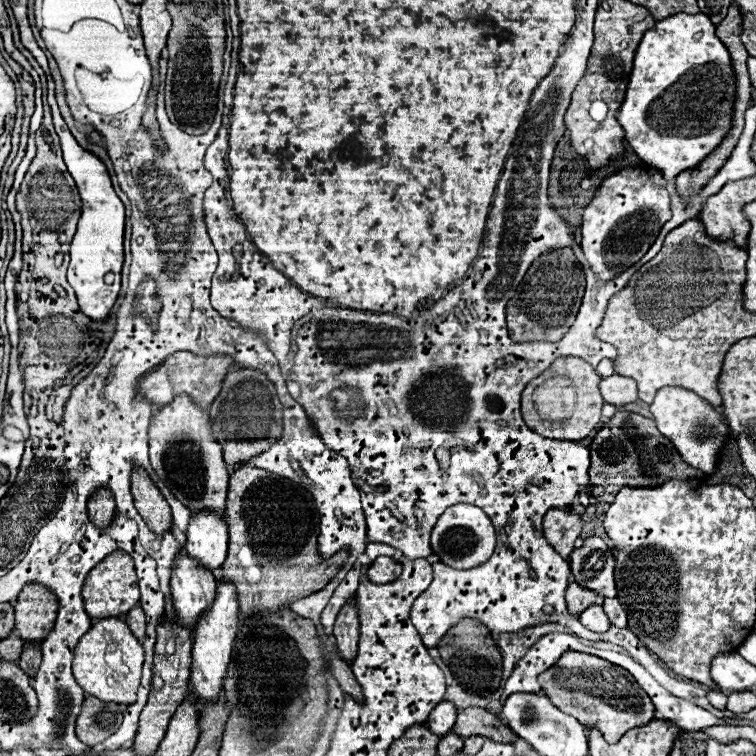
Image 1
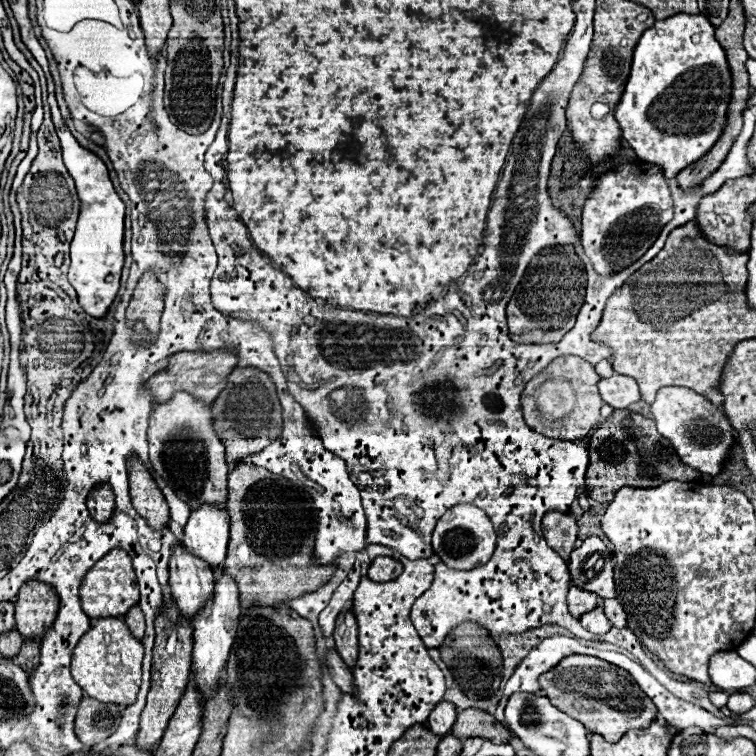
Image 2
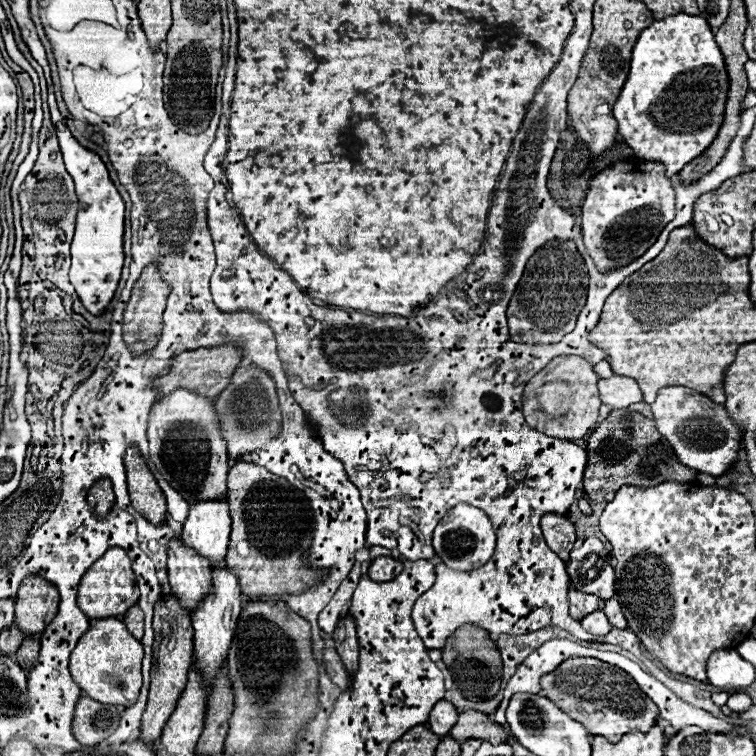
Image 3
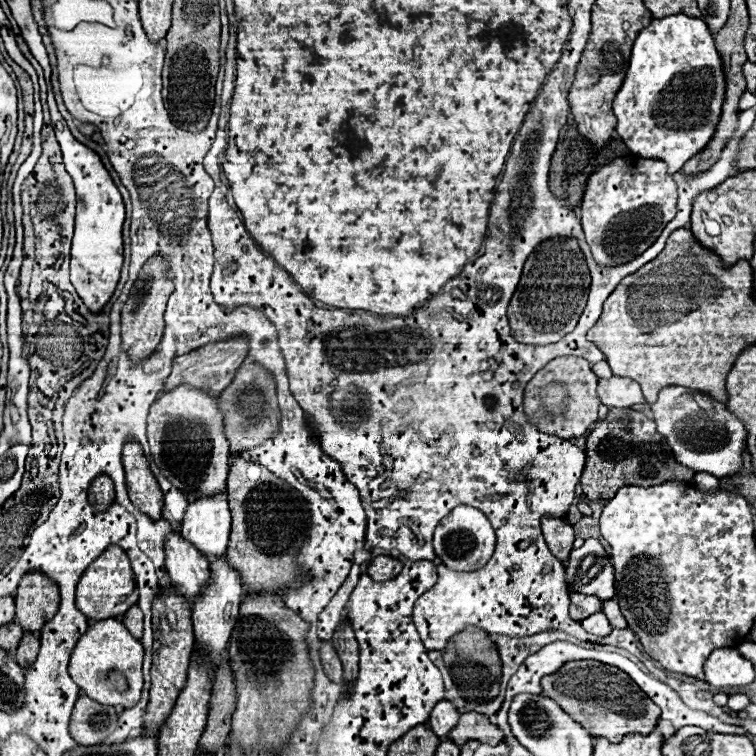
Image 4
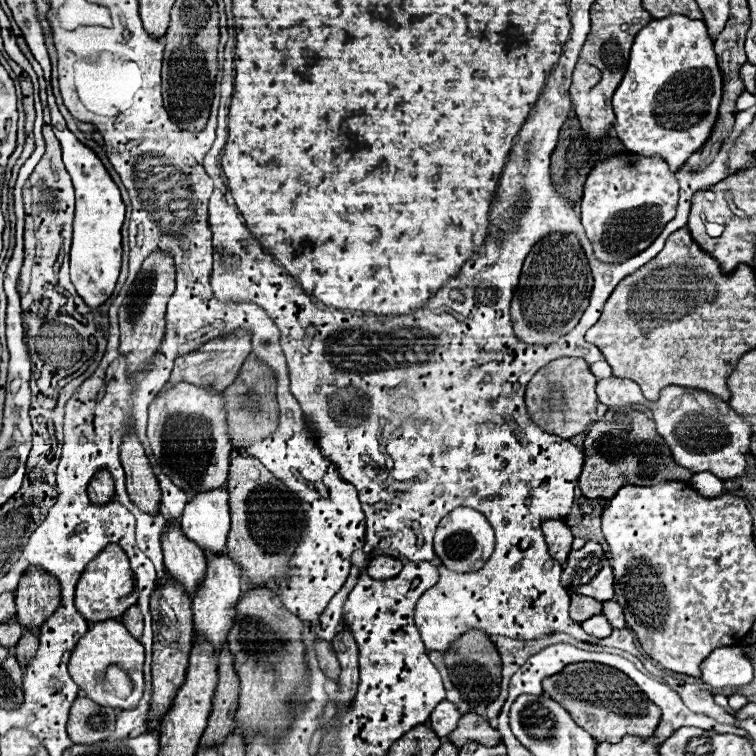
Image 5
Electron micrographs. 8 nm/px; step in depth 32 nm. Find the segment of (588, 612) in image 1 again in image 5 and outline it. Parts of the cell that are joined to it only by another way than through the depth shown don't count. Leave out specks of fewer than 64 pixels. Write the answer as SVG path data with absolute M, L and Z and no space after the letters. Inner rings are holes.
M596 614L596 616L588 618L588 620L584 620L584 622L582 622L582 628L584 628L588 634L596 636L596 638L606 638L606 636L610 636L610 632L612 632L612 626L610 626L608 620L604 618L604 614Z

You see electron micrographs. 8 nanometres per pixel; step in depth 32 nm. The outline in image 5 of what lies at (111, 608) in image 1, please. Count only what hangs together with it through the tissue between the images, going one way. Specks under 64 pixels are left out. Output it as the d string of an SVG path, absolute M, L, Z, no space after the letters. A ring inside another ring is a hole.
M116 544L106 546L84 570L84 574L78 580L76 586L76 608L80 614L84 614L86 620L92 622L104 622L110 618L122 616L130 606L134 606L138 600L136 586L134 586L134 574L130 570L128 556L124 550Z

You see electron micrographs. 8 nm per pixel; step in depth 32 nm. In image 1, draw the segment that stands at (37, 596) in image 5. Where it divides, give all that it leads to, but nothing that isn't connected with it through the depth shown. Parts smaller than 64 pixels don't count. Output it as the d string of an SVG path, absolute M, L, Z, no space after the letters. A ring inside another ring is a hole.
M26 586L16 600L16 632L24 642L40 644L56 622L56 596L44 586Z

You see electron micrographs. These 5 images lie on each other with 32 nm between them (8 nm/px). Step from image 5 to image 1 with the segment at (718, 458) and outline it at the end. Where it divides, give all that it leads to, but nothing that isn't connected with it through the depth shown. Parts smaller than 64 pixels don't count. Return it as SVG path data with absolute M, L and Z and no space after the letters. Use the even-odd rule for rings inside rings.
M662 388L654 402L650 404L650 412L654 414L654 420L658 424L658 430L674 442L684 462L690 466L700 468L706 474L712 474L716 470L718 452L724 446L724 442L730 436L730 428L724 420L724 416L704 400L700 400L696 394L684 388Z

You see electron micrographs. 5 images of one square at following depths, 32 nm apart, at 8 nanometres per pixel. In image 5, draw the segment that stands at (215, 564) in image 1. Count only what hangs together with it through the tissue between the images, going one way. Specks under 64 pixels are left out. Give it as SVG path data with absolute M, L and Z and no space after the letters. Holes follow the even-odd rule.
M214 490L212 494L200 494L200 498L190 500L180 526L184 536L196 542L206 554L224 554L230 532L228 492Z

